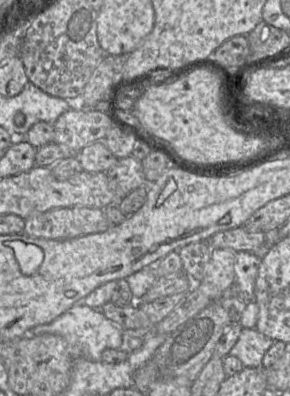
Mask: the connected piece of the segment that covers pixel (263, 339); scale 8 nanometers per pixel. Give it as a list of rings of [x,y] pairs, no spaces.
[[[242,328],[239,338],[229,355],[241,360],[244,367],[263,367],[262,360],[274,340],[256,328]]]

